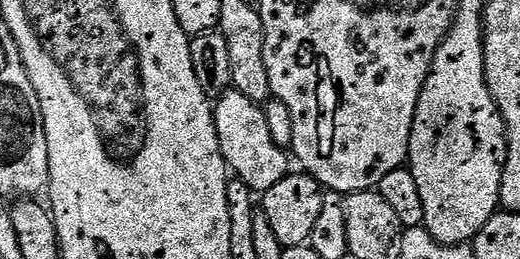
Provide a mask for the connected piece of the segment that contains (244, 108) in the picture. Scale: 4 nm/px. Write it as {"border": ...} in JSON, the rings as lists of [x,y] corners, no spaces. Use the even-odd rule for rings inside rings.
{"border":[[[234,88],[226,90],[214,103],[217,140],[221,144],[221,156],[227,161],[227,169],[239,178],[256,195],[262,196],[277,180],[289,172],[288,151],[278,146],[269,132],[269,120],[265,120],[265,109],[260,103],[241,96]]]}

